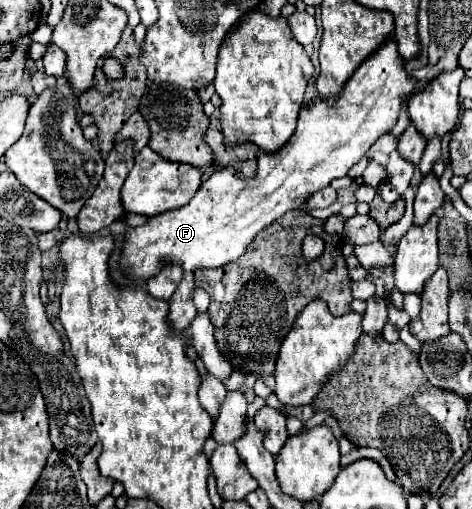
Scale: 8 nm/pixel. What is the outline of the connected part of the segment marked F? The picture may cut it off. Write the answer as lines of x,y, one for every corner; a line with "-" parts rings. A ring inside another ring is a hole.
390,38
384,46
378,48
376,54
372,54
364,64
354,72
354,76
346,82
344,92
340,92
338,100
322,100
314,98
312,104
304,106
298,116
298,128
288,140
288,144
274,152
258,152
258,172
250,180
242,180
234,176
234,168
222,168
216,170
208,180
204,180
194,194
194,198
176,210
168,210
164,214
148,218
144,226
130,228
124,234
124,244
120,252
120,266
124,274
132,280
148,280
154,276
162,266
166,264
178,264
186,272
194,272
198,268
220,268
228,262
238,260
246,246
252,242
252,238
266,226
270,226
274,220
284,216
290,210
304,208
304,200
312,196
312,192
318,192
320,188
326,188
334,178
342,178
348,174
348,170
368,152
368,148
386,134
398,120
400,104
404,96
412,96
414,80
408,78
404,70
404,60
400,58
396,50
396,42

